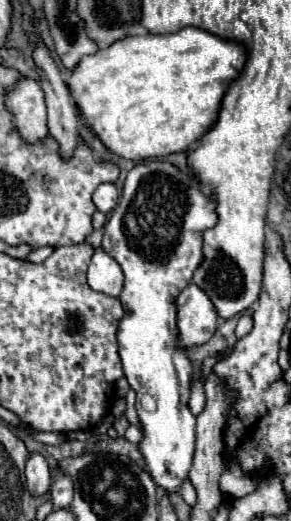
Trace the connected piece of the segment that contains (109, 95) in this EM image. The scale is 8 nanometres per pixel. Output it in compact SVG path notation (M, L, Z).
M185 27L171 35L125 37L93 55L85 55L71 69L67 87L77 111L109 151L131 161L143 161L189 149L213 125L221 97L231 79L243 69L243 63L245 51L239 43L219 39L197 27Z

